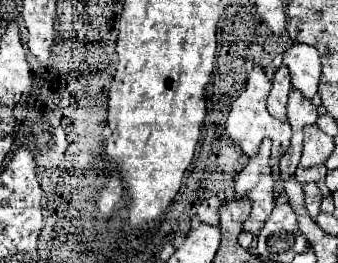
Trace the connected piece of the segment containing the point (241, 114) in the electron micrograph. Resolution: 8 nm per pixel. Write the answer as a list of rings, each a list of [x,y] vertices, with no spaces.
[[[255,67],[249,77],[247,77],[247,83],[245,83],[245,89],[241,91],[241,95],[235,99],[235,103],[231,105],[231,121],[227,123],[227,129],[229,129],[229,137],[235,139],[235,143],[241,145],[243,151],[247,153],[257,153],[261,141],[265,137],[269,137],[273,141],[273,147],[271,147],[271,167],[279,163],[279,157],[287,151],[289,147],[289,139],[291,139],[291,125],[289,121],[279,121],[275,117],[271,117],[267,113],[267,107],[265,107],[265,101],[267,101],[267,93],[271,89],[271,81],[267,79],[263,67]]]

